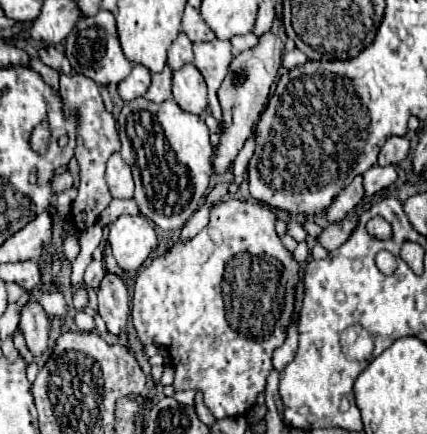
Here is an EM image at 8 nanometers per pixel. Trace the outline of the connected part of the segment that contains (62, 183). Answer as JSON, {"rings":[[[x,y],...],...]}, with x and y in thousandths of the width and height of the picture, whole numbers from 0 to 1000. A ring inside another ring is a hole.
{"rings":[[[150,394],[150,399],[141,399],[136,408],[126,408],[126,417],[122,417],[122,445],[126,445],[126,454],[136,454],[141,445],[150,445],[155,435],[164,435],[169,429],[169,403],[164,403],[162,394]]]}

